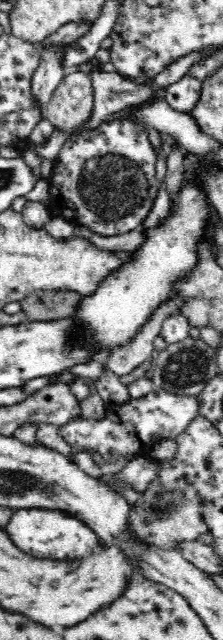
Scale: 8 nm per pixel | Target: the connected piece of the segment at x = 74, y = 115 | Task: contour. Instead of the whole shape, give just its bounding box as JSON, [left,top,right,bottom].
[42,71,93,130]

